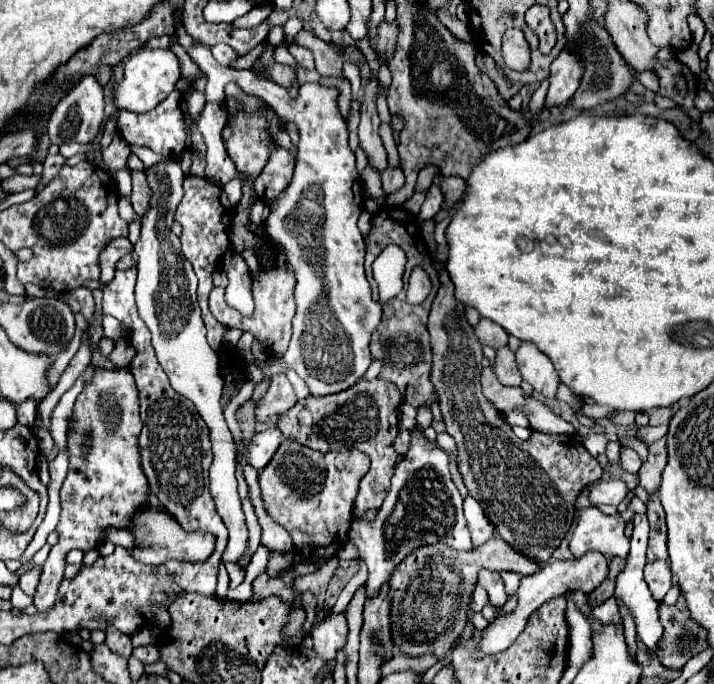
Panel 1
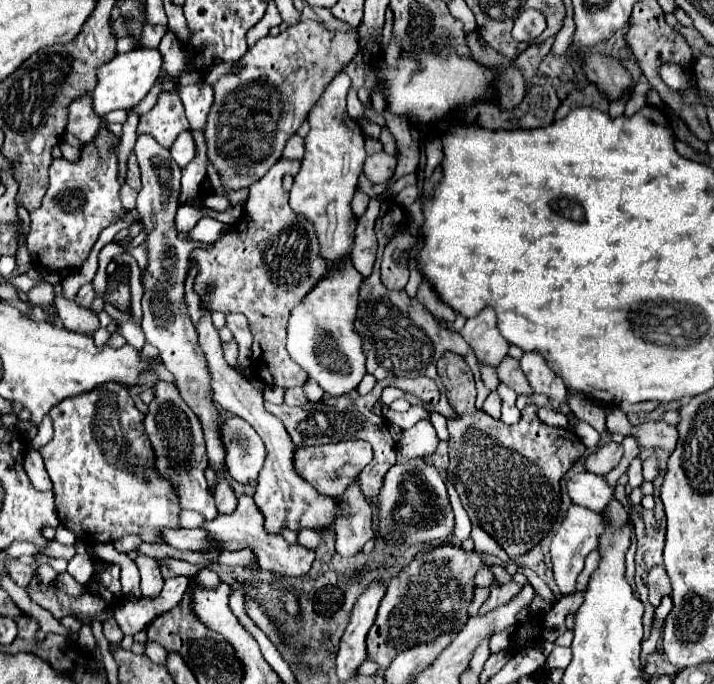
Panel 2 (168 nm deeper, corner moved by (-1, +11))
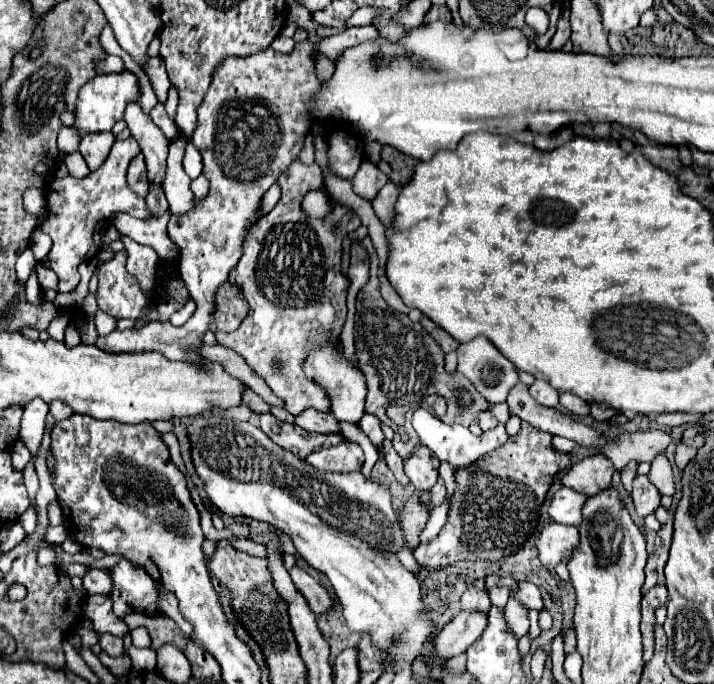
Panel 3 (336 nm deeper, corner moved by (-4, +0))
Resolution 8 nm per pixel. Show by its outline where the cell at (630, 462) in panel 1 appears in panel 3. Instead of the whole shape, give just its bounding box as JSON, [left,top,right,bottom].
[560,455,614,495]

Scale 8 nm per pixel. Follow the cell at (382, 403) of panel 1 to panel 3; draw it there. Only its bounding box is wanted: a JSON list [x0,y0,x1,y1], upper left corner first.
[260,413,344,459]

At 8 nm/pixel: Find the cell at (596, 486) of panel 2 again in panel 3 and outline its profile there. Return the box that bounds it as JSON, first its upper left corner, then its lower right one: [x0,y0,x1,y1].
[548,487,588,527]

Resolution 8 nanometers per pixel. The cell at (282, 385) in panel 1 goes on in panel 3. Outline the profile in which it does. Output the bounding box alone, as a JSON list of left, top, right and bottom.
[296,409,340,433]

